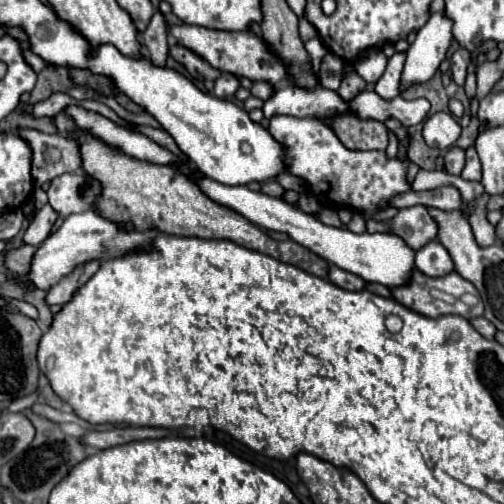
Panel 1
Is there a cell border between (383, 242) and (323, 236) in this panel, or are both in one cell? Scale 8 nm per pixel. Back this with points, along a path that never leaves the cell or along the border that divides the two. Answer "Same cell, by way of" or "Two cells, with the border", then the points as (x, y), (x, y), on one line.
Same cell, by way of (353, 241)

